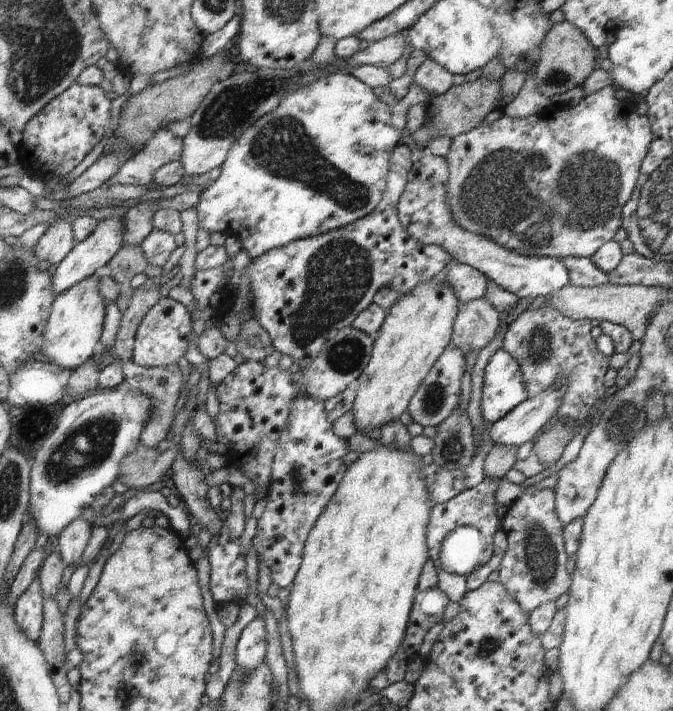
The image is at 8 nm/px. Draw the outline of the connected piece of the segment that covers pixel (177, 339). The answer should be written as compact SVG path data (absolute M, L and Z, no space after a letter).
M171 298L159 300L145 316L145 320L139 326L137 338L135 338L135 356L133 360L145 368L161 368L161 366L171 366L183 360L187 346L189 346L189 336L193 332L193 320L189 310Z

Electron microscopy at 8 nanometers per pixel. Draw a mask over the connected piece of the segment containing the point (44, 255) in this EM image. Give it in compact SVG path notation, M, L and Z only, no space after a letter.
M55 222L39 238L39 242L37 242L37 246L33 250L41 260L47 260L49 264L57 264L59 266L77 246L79 246L79 242L75 238L73 224Z

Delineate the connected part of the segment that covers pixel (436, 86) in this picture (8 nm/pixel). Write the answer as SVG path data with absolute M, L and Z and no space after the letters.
M427 56L427 60L417 68L417 74L413 76L413 84L425 88L433 100L451 90L453 74L449 70L445 70L437 60Z

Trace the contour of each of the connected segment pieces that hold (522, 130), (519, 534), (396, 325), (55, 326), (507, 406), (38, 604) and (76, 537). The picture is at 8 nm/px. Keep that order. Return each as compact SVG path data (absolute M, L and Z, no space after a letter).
M603 88L591 96L585 96L577 106L573 108L557 108L557 106L547 106L545 110L541 110L537 116L529 116L529 118L511 118L501 114L495 122L479 126L475 130L471 130L469 134L463 134L459 138L453 140L451 146L451 154L447 156L449 166L451 166L451 184L449 184L449 194L451 194L451 206L453 206L453 214L457 218L457 222L467 230L473 232L477 236L485 236L489 240L493 240L495 244L499 244L501 248L507 248L515 254L521 256L539 256L539 258L591 258L605 242L611 242L615 232L621 228L621 210L623 206L629 202L629 198L633 196L635 184L639 180L639 170L641 170L641 162L649 152L649 144L651 144L651 126L647 116L639 116L635 114L635 102L631 100L617 100L613 96L615 88Z
M525 488L511 504L507 514L503 516L499 528L505 532L507 538L507 550L503 554L503 560L497 566L497 576L511 598L515 598L527 614L531 614L537 606L543 606L549 600L557 600L563 592L569 592L571 586L571 574L567 570L567 552L565 552L565 540L563 540L563 524L559 522L555 514L555 492L547 488Z
M439 276L417 284L415 290L395 302L385 324L373 336L373 358L363 376L357 380L357 400L353 412L359 432L371 428L381 430L387 422L399 420L403 412L409 412L411 400L415 398L417 390L423 386L435 364L453 344L459 310L461 300L455 294L455 288Z
M91 276L63 292L63 296L57 296L51 320L47 324L43 354L53 364L63 366L67 370L77 370L85 366L101 348L107 324L107 306L109 302L103 296L103 278L99 276Z
M497 350L485 368L483 386L483 416L487 422L495 424L505 418L515 406L529 398L525 384L521 380L519 364L507 354L507 350Z
M37 578L35 584L31 584L31 588L17 600L15 614L19 626L29 634L29 638L39 642L45 626L45 596L41 578Z
M79 518L75 522L71 522L67 526L67 530L63 530L63 534L59 536L59 546L57 550L61 552L61 556L65 558L67 564L75 564L75 568L81 566L83 554L93 538L93 526L91 526L91 518Z

